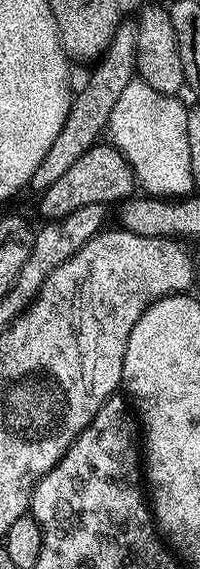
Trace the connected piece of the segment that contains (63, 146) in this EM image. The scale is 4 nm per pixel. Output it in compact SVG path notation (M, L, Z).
M123 20L119 24L111 44L105 49L104 54L93 68L89 79L82 84L81 91L78 94L76 91L72 95L67 120L63 120L63 128L59 132L55 144L51 144L51 148L47 148L47 156L43 156L43 164L39 164L39 168L35 168L35 172L31 176L29 186L32 189L35 188L34 191L40 192L51 188L51 184L55 184L55 180L59 180L59 176L63 176L63 172L67 172L67 168L71 168L71 164L75 164L75 160L79 160L79 156L83 156L83 152L98 145L100 138L97 137L100 134L102 137L106 133L111 120L111 112L115 112L115 104L119 104L119 96L123 96L127 84L134 81L135 78L137 68L136 21Z

